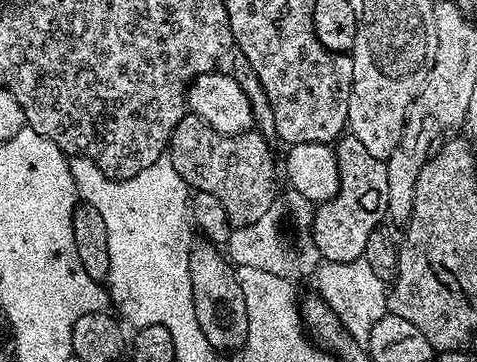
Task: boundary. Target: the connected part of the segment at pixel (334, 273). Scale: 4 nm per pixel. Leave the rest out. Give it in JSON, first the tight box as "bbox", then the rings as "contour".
{"bbox":[314,259,388,341],"contour":[[[355,259],[345,263],[321,262],[314,272],[316,279],[315,294],[322,297],[334,309],[338,321],[350,334],[361,341],[367,341],[370,337],[370,329],[378,325],[378,321],[388,311],[388,291],[386,285],[370,269],[365,259]]]}

